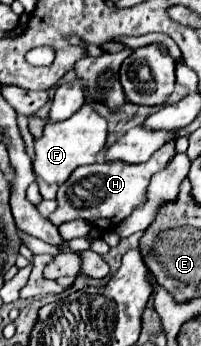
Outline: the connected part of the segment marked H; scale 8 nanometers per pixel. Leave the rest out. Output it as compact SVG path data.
M168 141L162 149L158 149L146 163L130 165L130 163L92 163L88 167L78 167L70 179L60 185L58 189L58 209L48 217L54 225L72 221L72 219L86 219L94 227L110 229L124 221L140 203L144 203L144 195L150 183L150 177L156 171L162 171L172 157L176 155L174 141Z

